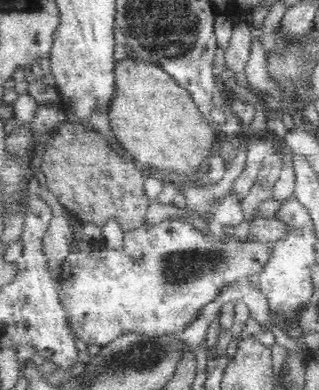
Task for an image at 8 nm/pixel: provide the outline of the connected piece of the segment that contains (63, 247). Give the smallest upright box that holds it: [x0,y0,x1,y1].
[41,216,74,281]

